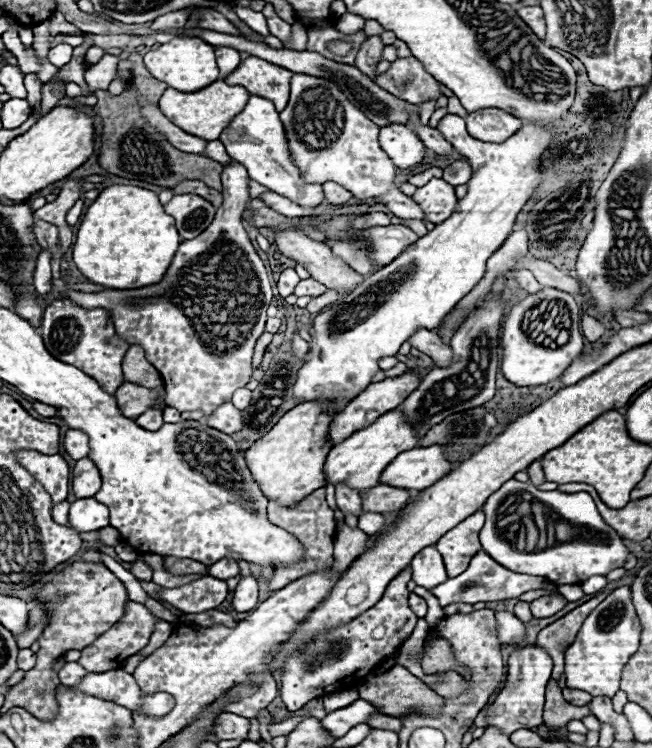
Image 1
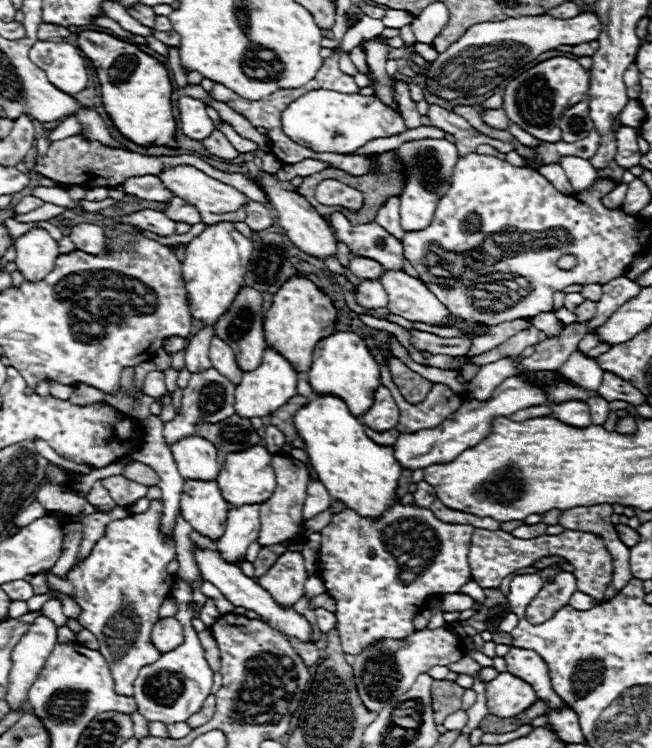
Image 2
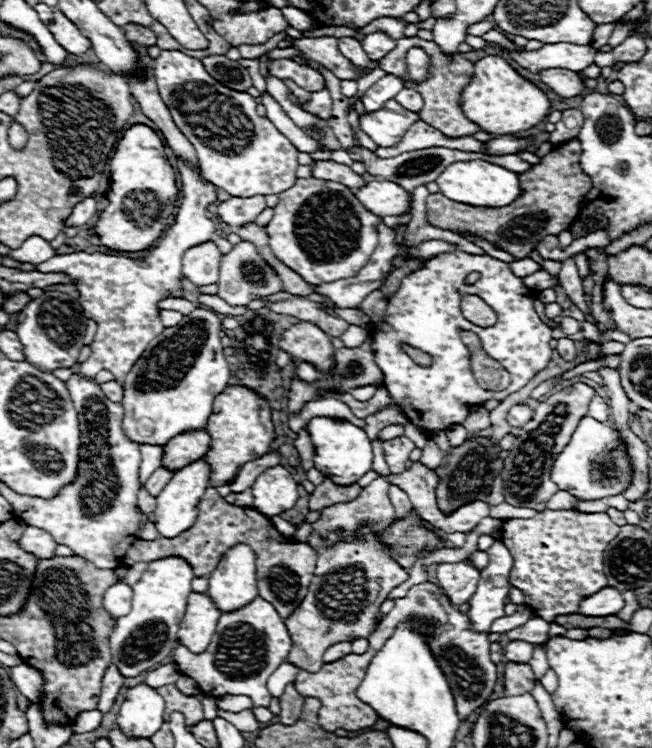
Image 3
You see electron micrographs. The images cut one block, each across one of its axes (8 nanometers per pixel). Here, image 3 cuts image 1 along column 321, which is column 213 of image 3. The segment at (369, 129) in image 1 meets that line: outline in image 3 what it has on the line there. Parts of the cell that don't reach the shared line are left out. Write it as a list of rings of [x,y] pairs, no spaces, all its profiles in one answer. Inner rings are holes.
[[[178,50],[160,52],[160,56],[154,60],[154,76],[156,76],[160,96],[174,118],[174,124],[192,142],[198,156],[200,170],[206,180],[226,190],[230,196],[238,196],[238,198],[252,198],[256,194],[262,194],[262,196],[280,194],[282,190],[288,190],[290,186],[294,186],[300,152],[286,136],[282,136],[276,130],[276,126],[268,118],[256,114],[256,100],[250,94],[236,92],[222,86],[204,70],[198,58],[186,56]]]

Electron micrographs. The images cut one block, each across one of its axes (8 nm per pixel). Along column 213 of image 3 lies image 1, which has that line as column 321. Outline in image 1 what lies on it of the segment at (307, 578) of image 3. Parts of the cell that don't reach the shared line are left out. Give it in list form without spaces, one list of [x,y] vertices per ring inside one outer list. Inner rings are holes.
[[[318,488],[308,498],[304,498],[304,502],[298,502],[292,508],[284,508],[284,506],[280,506],[276,502],[270,502],[268,504],[268,520],[272,524],[288,530],[296,538],[300,538],[300,542],[306,548],[302,562],[298,562],[296,566],[288,566],[284,570],[274,570],[274,576],[270,580],[272,590],[280,590],[280,588],[284,588],[288,582],[292,582],[296,578],[308,576],[312,572],[328,570],[332,566],[332,542],[334,542],[334,536],[336,536],[336,522],[334,522],[334,512],[326,504],[326,490],[324,488]]]

